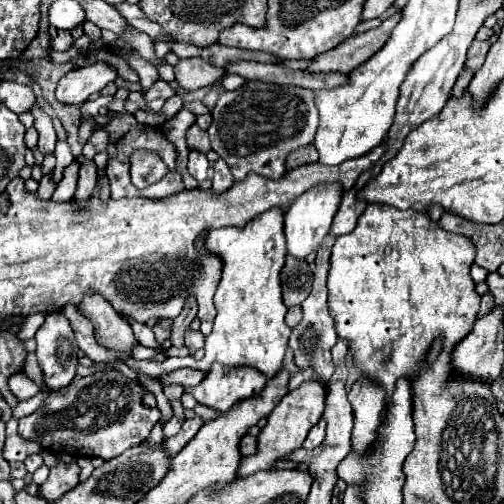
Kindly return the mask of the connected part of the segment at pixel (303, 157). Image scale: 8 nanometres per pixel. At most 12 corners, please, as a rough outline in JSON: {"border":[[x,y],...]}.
{"border":[[301,146],[287,156],[287,170],[317,162],[315,146]]}

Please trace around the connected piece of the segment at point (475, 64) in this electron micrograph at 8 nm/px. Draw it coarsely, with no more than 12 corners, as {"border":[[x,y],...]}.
{"border":[[491,42],[471,44],[469,68],[473,72],[481,68]]}

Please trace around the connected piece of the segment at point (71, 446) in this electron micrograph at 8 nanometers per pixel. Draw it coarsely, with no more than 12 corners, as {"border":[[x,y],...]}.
{"border":[[115,370],[53,392],[19,436],[111,460],[161,418]]}

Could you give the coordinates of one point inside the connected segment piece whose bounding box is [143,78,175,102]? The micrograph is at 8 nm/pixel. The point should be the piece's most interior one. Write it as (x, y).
(160, 89)

